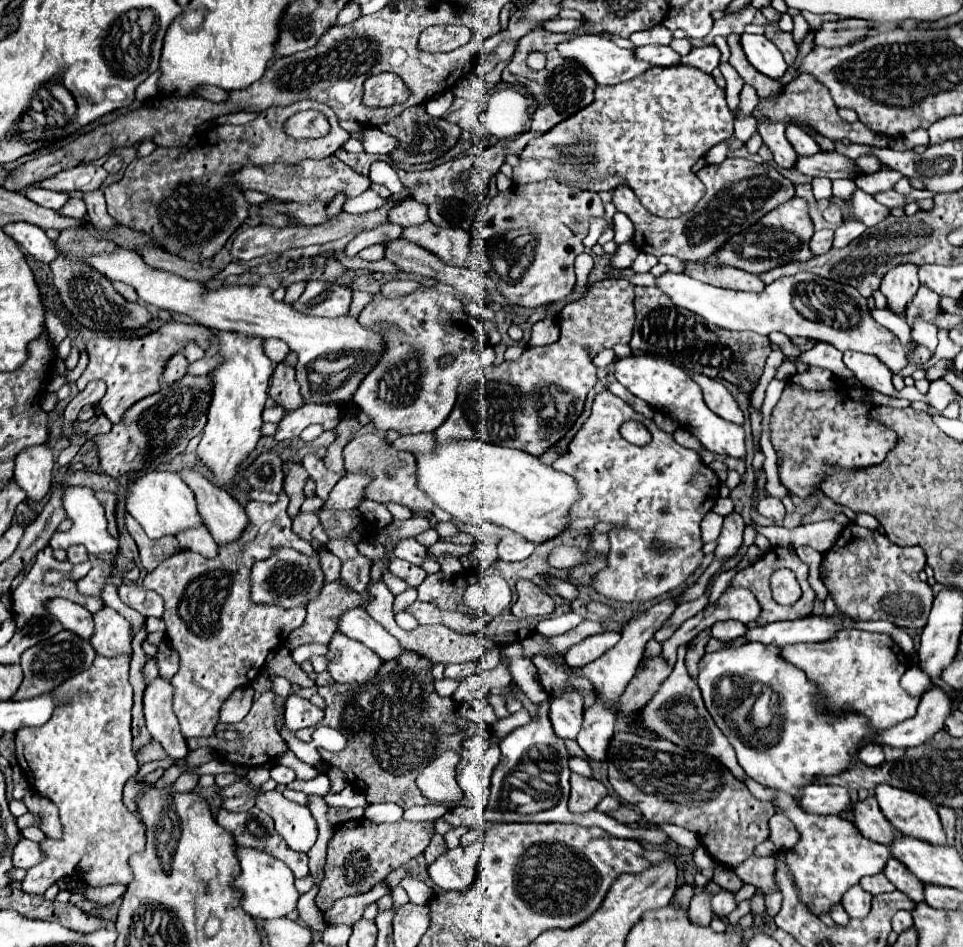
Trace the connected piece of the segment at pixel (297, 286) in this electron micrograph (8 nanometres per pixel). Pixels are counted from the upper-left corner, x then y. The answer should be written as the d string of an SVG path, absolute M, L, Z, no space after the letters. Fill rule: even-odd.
M294 282L294 284L290 284L290 286L286 288L286 298L284 298L284 302L290 304L290 302L298 300L300 294L304 292L304 288L306 288L306 282Z

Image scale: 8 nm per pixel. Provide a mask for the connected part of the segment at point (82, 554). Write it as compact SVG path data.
M70 546L66 552L68 552L68 560L72 564L80 564L80 562L88 560L88 552L82 546Z

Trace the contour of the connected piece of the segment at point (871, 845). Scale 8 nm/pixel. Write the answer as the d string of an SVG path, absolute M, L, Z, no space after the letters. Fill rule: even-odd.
M774 790L774 794L778 794L778 800L774 800L774 808L778 812L782 812L784 816L788 816L792 820L792 824L796 826L796 830L800 832L800 840L796 842L796 846L792 846L790 850L784 850L784 862L788 866L788 872L794 880L794 888L798 892L798 898L808 906L810 914L814 916L822 916L822 914L830 914L832 906L842 902L842 896L860 882L862 876L872 876L872 874L880 874L886 860L890 858L890 852L886 846L864 838L850 820L842 818L842 816L818 816L818 814L808 814L804 812L798 804L794 804L792 796L786 796L786 792L778 792Z

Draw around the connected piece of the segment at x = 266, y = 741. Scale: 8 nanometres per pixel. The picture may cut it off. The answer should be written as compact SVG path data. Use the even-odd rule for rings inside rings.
M264 692L260 694L250 712L246 714L246 718L234 726L228 726L232 730L238 730L242 732L242 742L224 742L224 740L218 740L216 736L210 736L210 738L190 738L186 740L188 742L188 748L190 750L196 750L196 748L210 748L214 750L218 756L238 764L238 766L244 766L244 768L252 768L252 766L264 766L266 762L270 762L275 756L282 754L289 750L284 738L278 734L278 728L276 728L276 720L280 718L280 712L282 712L282 706L276 704L276 694L274 692Z

